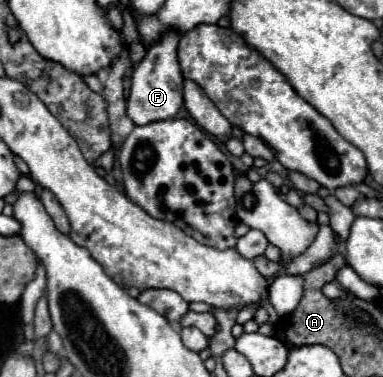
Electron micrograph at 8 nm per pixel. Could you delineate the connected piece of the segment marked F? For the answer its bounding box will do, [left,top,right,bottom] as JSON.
[127,30,183,126]

